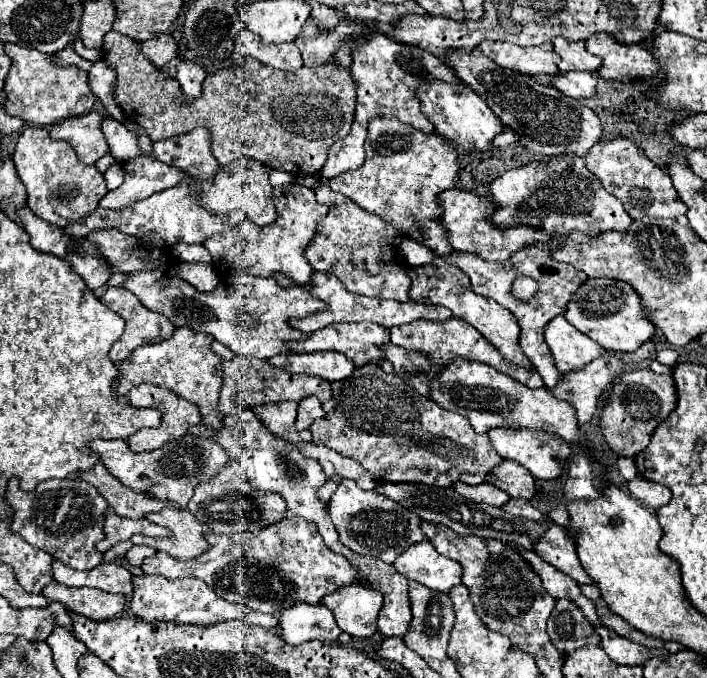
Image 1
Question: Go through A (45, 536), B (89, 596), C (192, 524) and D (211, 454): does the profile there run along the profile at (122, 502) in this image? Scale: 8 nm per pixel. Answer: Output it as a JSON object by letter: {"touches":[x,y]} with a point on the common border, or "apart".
{"A":{"touches":[95,487]},"B":"apart","C":{"touches":[168,507]},"D":{"touches":[134,489]}}

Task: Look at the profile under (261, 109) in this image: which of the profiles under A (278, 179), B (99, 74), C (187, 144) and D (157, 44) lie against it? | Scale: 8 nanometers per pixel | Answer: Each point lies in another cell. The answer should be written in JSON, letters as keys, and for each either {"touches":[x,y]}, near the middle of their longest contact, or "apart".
{"A":{"touches":[285,171]},"B":{"touches":[113,87]},"C":{"touches":[190,131]},"D":{"touches":[147,58]}}

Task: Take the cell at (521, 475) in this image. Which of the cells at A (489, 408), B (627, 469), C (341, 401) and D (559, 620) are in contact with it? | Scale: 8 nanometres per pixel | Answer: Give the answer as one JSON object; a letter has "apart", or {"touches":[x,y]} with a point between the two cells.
{"A":"apart","B":"apart","C":{"touches":[491,470]},"D":"apart"}

